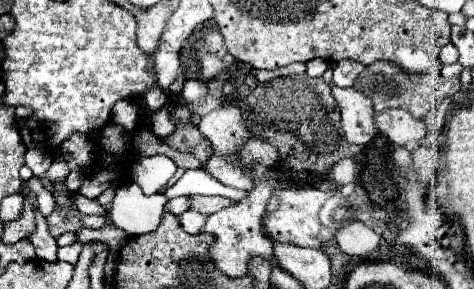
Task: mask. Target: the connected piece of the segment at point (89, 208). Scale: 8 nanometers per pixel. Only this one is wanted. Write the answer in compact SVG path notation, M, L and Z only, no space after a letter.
M75 192L75 206L81 214L105 214L105 208L99 206L97 200L89 200L89 198L81 196L79 192Z

